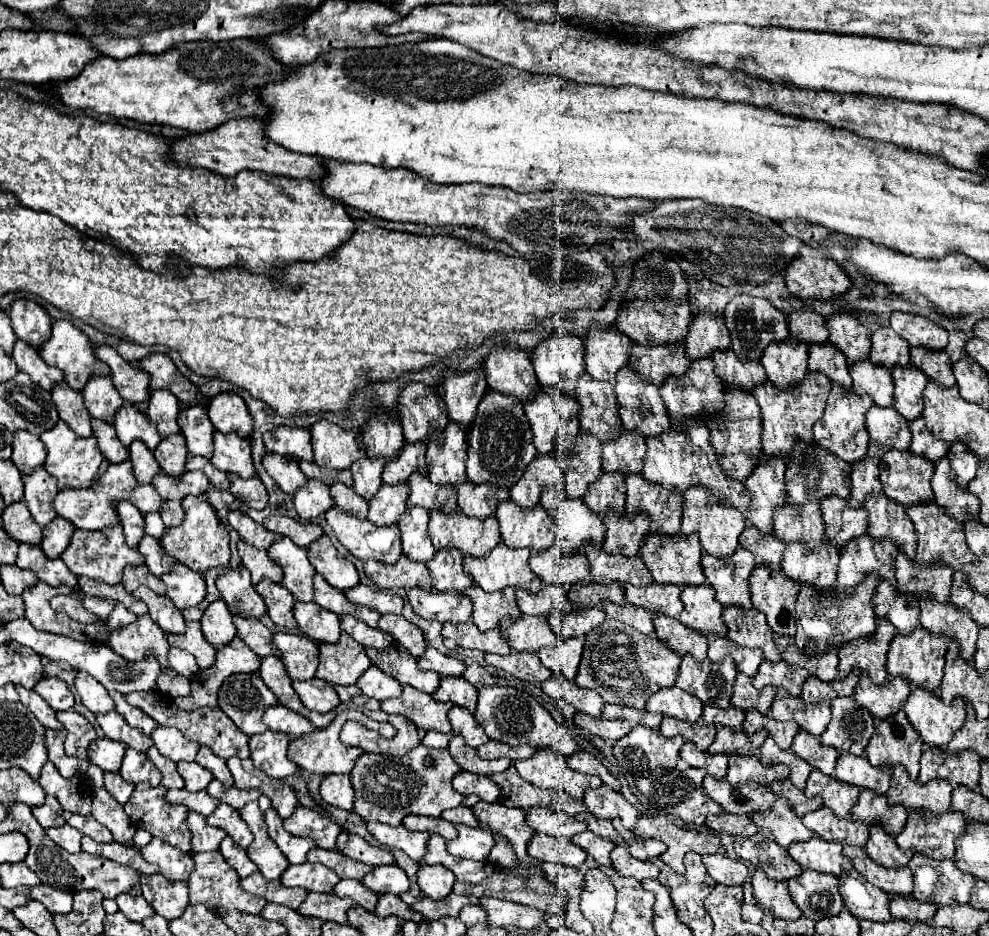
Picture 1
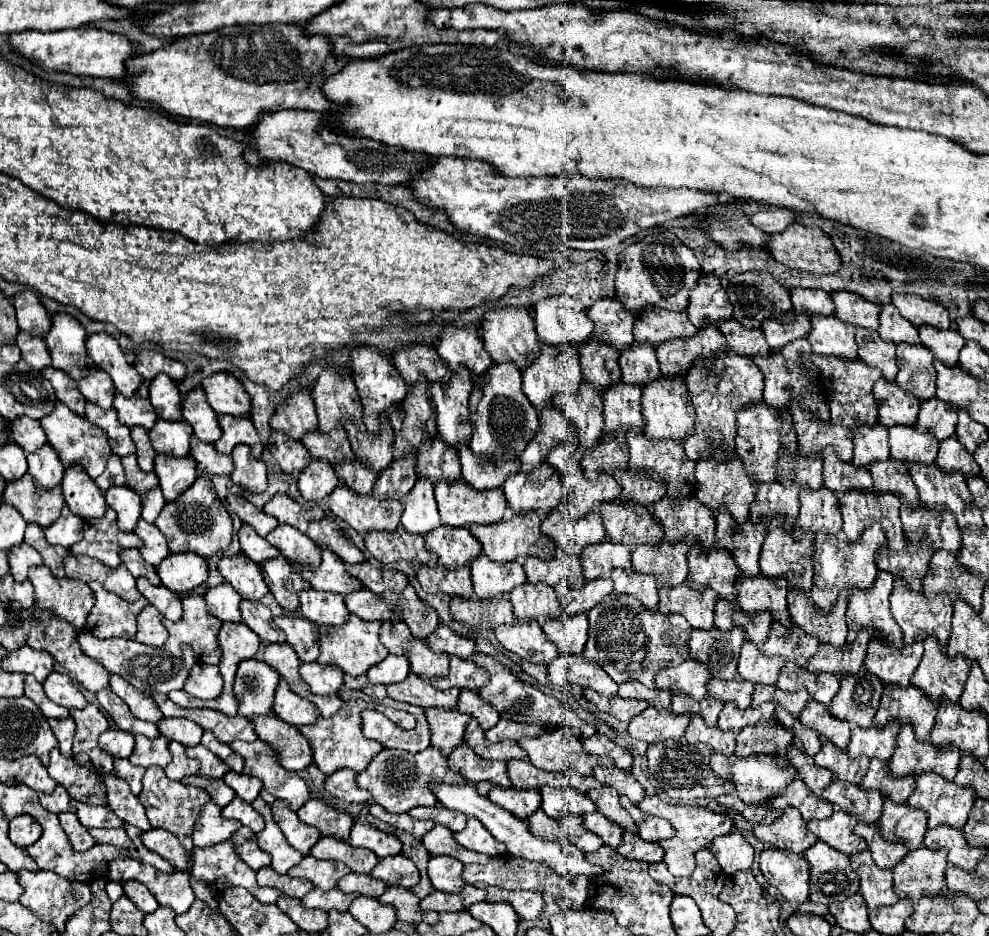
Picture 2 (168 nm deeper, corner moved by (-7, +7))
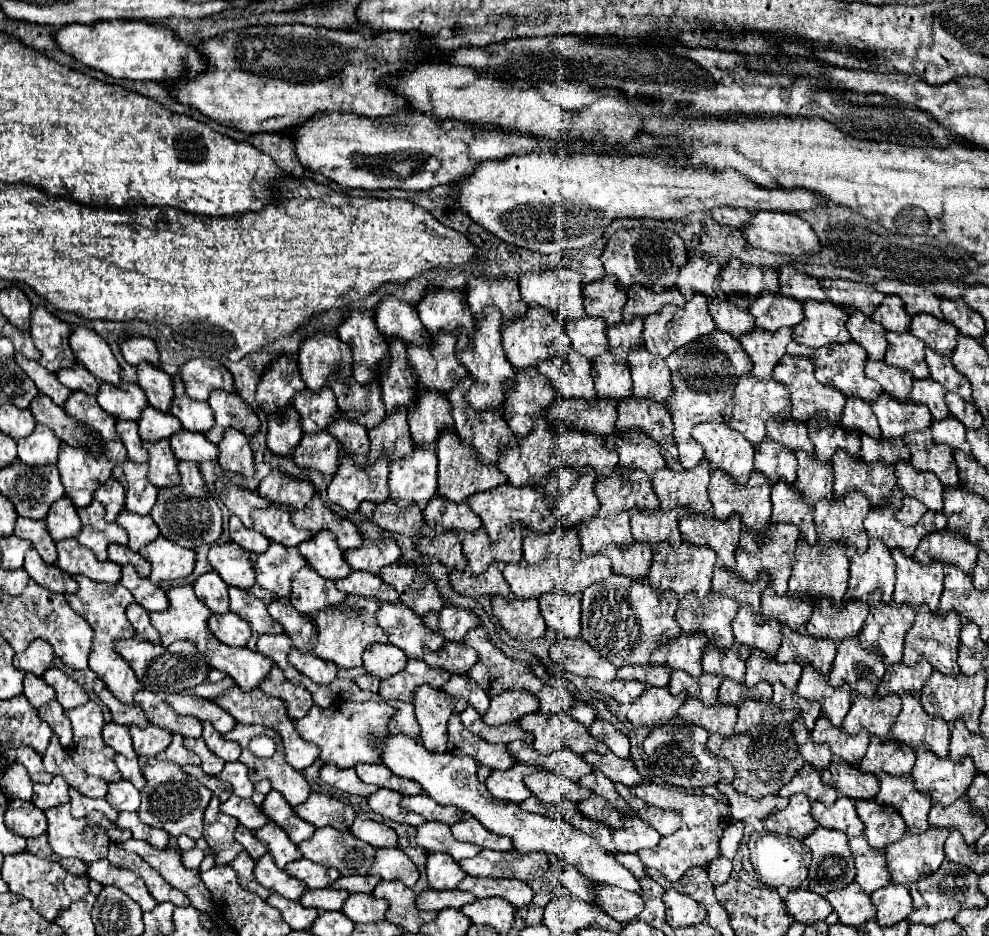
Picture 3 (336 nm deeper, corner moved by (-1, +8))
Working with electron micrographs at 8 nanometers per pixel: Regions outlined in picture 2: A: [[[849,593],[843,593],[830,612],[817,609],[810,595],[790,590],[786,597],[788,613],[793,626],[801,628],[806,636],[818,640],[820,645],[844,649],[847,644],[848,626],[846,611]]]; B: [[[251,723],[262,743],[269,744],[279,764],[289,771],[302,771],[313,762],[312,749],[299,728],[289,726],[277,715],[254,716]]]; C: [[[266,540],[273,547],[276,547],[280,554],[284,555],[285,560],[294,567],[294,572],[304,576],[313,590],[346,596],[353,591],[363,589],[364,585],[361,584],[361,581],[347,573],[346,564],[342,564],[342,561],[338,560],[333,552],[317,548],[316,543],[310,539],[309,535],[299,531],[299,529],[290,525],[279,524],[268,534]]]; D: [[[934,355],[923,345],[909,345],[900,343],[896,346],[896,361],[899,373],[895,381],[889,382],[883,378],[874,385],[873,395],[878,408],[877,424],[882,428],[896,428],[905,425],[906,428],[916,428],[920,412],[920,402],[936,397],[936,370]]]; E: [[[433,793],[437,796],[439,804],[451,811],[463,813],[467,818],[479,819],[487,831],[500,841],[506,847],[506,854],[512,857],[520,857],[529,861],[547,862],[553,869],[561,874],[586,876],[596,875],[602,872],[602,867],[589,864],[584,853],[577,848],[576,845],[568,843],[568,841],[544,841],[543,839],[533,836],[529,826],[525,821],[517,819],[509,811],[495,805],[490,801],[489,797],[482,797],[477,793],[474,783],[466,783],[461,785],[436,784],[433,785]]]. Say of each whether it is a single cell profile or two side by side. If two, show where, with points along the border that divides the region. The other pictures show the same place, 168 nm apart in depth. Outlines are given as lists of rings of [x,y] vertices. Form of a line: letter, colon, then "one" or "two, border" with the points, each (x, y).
A: one
B: one
C: two, border (322, 550), (320, 564), (317, 569), (315, 571), (306, 571), (302, 574)
D: two, border (894, 381), (907, 391), (919, 402)
E: one

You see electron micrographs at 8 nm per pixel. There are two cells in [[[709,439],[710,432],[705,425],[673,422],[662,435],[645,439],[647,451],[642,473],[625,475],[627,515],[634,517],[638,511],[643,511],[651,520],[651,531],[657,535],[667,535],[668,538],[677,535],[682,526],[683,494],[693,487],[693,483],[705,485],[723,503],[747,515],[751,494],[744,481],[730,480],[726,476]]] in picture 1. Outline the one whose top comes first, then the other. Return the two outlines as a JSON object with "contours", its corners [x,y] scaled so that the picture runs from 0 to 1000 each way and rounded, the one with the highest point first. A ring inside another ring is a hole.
{"contours":[[[[677,452],[677,457],[669,465],[652,469],[654,482],[650,490],[648,507],[657,516],[668,517],[674,525],[692,528],[701,516],[711,517],[719,528],[725,529],[731,537],[744,542],[755,550],[759,528],[752,514],[738,513],[730,502],[722,479],[718,475],[716,456],[707,452]]],[[[648,506],[632,507],[632,547],[637,552],[650,546],[664,572],[685,572],[690,562],[691,528],[674,525],[668,517],[657,516]]]]}

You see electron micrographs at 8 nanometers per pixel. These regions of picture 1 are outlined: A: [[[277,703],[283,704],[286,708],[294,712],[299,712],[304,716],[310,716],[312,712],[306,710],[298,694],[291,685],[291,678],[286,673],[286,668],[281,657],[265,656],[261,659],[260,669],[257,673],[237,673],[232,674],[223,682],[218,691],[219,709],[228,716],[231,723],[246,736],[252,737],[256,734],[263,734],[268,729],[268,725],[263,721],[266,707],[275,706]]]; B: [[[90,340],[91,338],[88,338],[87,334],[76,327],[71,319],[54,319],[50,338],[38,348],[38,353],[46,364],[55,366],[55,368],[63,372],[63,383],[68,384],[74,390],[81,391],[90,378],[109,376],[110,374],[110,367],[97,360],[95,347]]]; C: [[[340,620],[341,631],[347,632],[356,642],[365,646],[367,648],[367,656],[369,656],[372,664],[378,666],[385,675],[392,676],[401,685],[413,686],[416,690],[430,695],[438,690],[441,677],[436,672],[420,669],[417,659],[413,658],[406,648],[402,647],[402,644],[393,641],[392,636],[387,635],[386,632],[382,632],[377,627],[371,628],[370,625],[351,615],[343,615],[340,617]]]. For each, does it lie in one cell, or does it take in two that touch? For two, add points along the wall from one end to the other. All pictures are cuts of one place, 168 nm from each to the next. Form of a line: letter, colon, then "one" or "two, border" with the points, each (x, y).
A: two, border (256, 673), (273, 692), (278, 702)
B: one
C: two, border (393, 643), (384, 650), (378, 650), (371, 646), (367, 648)

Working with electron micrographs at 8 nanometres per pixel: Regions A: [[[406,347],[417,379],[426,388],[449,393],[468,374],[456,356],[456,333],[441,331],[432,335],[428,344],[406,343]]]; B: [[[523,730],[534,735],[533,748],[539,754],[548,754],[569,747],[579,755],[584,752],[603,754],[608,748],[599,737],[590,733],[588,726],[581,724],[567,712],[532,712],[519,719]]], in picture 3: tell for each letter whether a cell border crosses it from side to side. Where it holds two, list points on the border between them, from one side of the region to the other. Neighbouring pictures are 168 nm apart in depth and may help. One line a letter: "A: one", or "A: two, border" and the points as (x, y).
A: one
B: one

